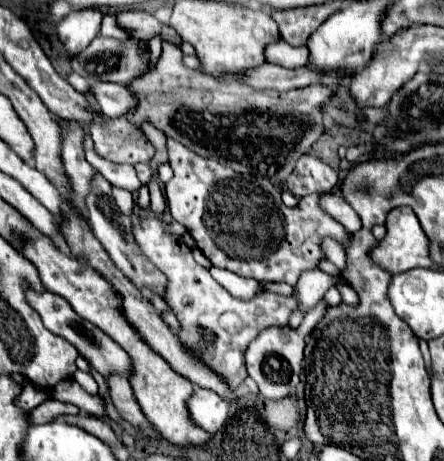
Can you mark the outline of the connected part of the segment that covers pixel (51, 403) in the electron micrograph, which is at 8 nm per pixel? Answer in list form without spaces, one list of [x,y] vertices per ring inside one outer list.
[[[49,398],[41,406],[31,410],[31,422],[33,424],[49,424],[65,414],[79,414],[79,408],[73,404],[65,404],[65,402],[59,402],[55,398]]]

